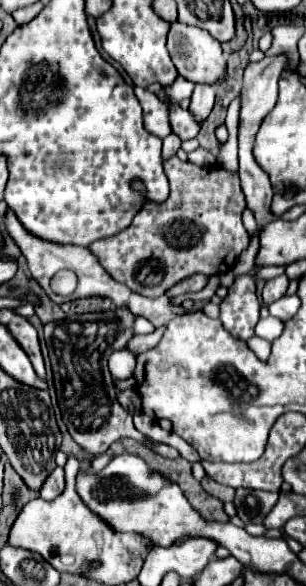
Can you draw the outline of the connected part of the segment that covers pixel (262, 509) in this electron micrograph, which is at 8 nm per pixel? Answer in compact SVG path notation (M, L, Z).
M239 487L235 495L237 515L241 517L243 523L263 523L263 519L269 515L277 499L279 499L279 493L247 491L247 487Z

